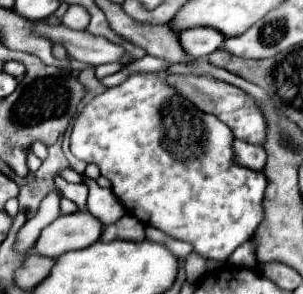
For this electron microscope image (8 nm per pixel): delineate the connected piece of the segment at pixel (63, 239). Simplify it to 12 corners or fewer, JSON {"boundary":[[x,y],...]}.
{"boundary":[[87,211],[47,225],[35,251],[59,257],[99,239],[103,225]]}

